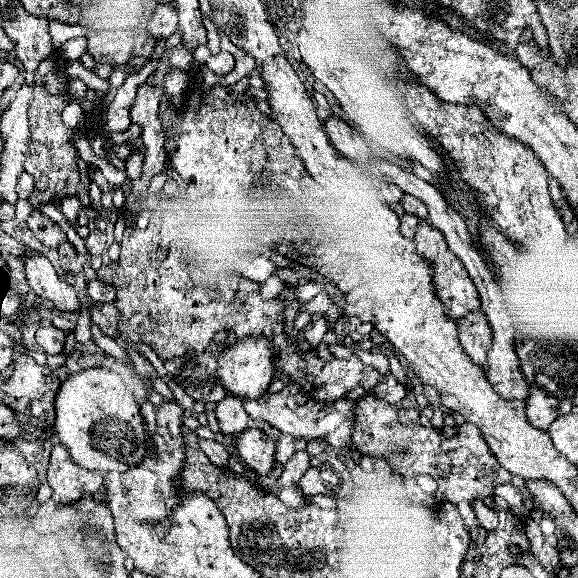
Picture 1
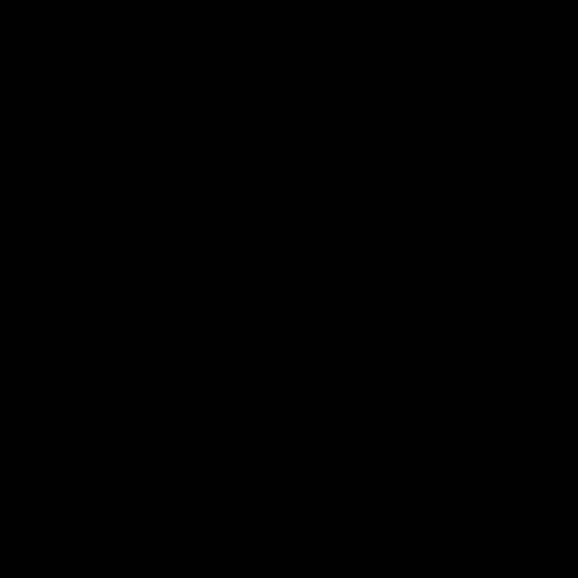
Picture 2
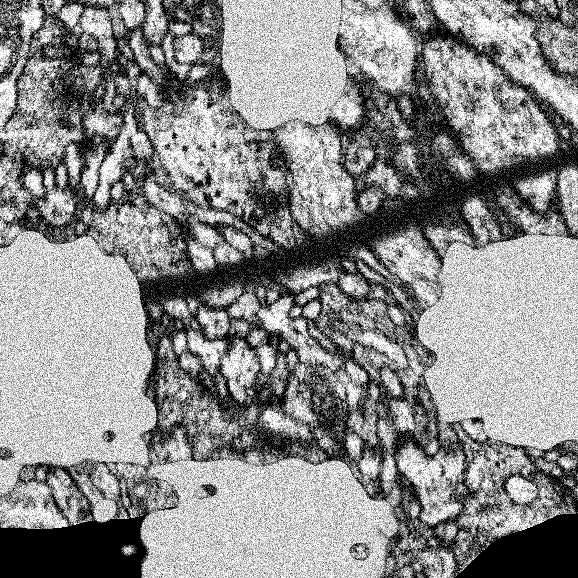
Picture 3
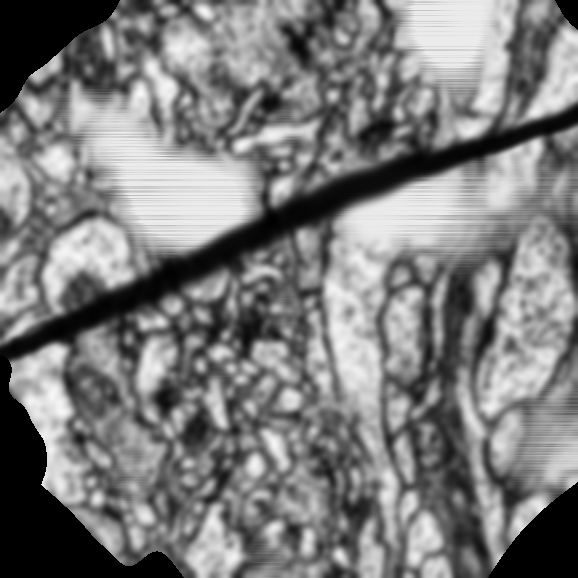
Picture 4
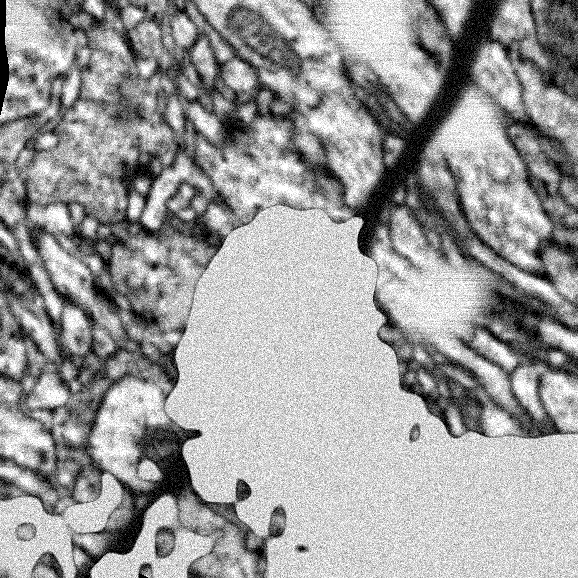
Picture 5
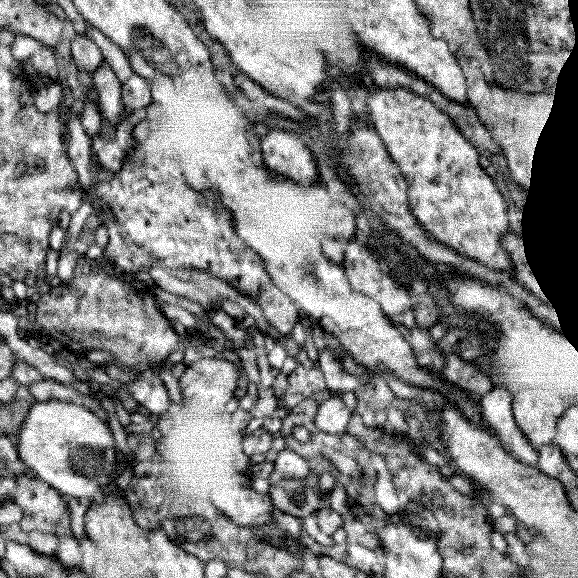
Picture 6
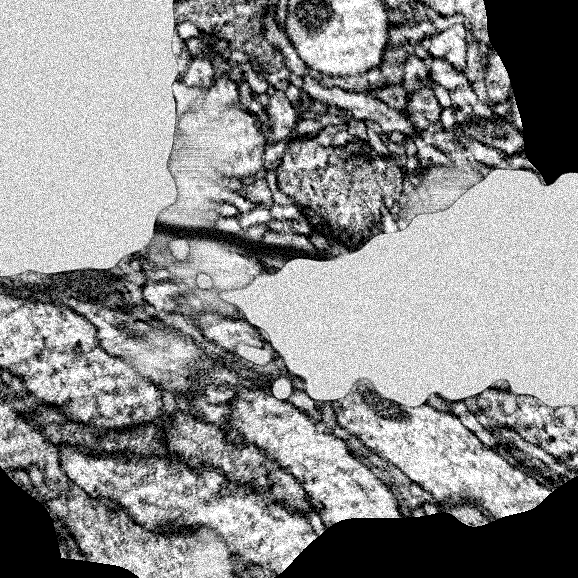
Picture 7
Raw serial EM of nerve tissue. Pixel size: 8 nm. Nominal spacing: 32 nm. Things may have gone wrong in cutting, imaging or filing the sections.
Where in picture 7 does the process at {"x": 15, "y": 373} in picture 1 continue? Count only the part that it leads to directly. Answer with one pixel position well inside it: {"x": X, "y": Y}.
{"x": 449, "y": 45}

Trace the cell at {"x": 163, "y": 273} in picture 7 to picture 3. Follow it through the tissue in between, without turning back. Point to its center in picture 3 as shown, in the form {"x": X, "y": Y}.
{"x": 370, "y": 200}

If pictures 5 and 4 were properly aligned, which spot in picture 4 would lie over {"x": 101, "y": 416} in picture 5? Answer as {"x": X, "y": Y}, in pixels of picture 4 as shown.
{"x": 80, "y": 229}

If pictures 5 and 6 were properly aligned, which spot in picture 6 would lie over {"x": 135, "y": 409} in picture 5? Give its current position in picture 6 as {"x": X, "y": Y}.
{"x": 61, "y": 422}

